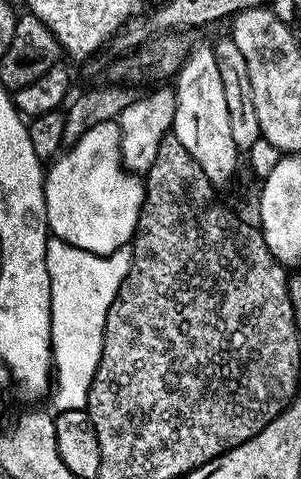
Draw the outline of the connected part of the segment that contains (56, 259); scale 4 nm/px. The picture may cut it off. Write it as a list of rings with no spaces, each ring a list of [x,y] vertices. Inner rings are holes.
[[[50,236],[47,275],[51,283],[51,343],[55,370],[51,398],[54,410],[85,409],[88,406],[89,388],[101,362],[107,311],[117,298],[121,280],[127,275],[132,258],[132,248],[126,247],[115,250],[107,257],[86,256],[85,269],[81,269],[81,249]]]

